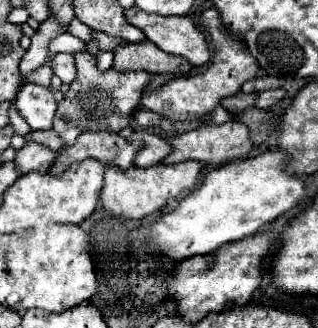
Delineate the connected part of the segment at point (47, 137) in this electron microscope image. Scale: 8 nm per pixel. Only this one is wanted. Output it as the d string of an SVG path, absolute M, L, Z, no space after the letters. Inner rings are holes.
M38 130L32 132L32 140L42 144L42 146L50 146L50 150L60 150L62 142L58 138L58 134L54 134L54 130Z

